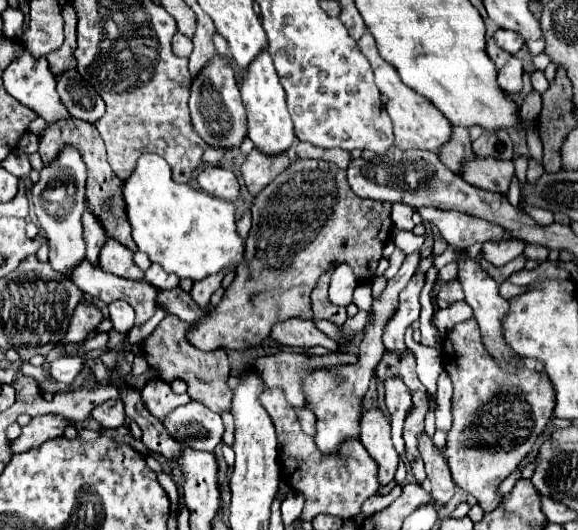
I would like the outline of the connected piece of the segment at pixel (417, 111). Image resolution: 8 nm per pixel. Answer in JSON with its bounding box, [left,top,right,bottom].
[357,33,451,151]

